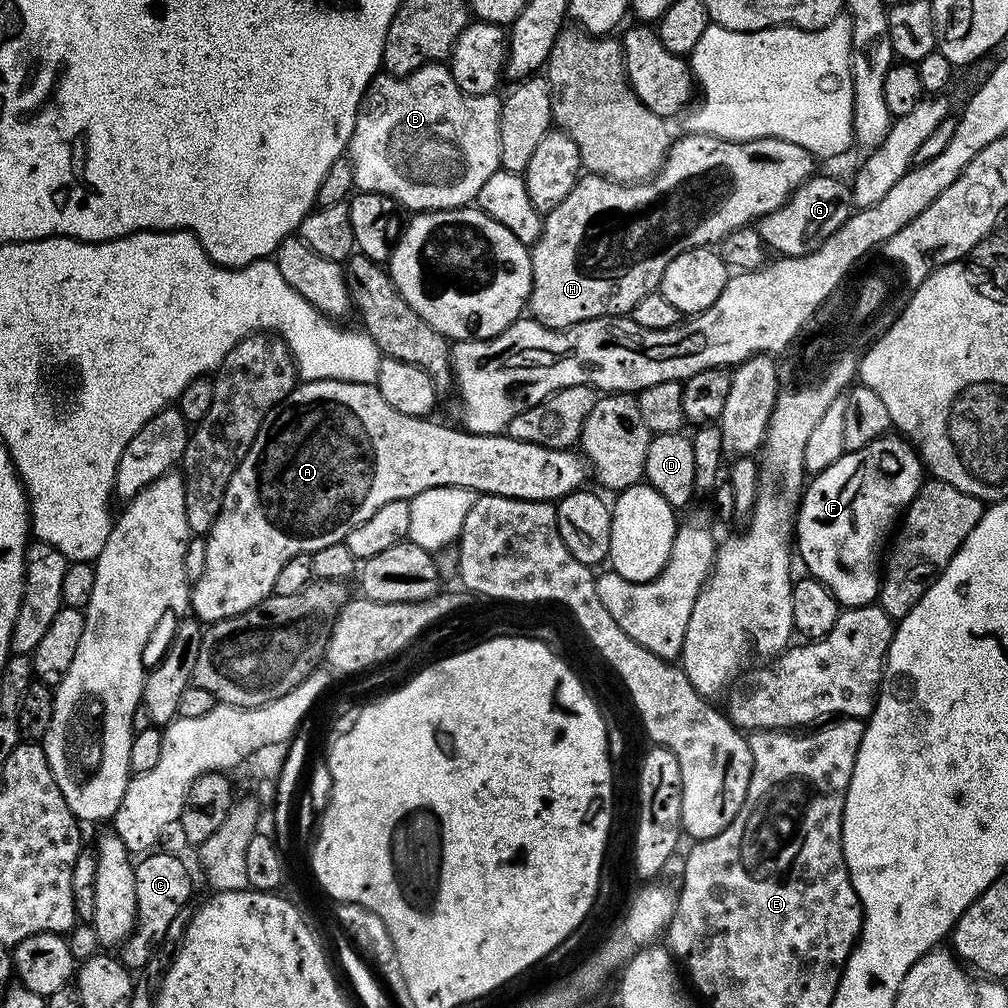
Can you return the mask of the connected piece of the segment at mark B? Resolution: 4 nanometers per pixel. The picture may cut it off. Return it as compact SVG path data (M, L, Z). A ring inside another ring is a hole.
M444 62L427 64L418 70L414 70L408 76L376 75L368 84L366 91L364 91L364 97L354 122L352 137L346 149L346 155L354 166L356 188L361 192L377 192L383 196L389 196L401 209L403 207L409 208L409 213L412 214L437 212L447 208L462 208L471 205L475 201L478 190L482 190L482 186L486 183L486 178L490 178L490 174L501 171L500 143L498 142L498 122L500 121L501 103L501 97L496 94L490 96L471 96L466 94L460 89L458 82L454 82L452 72L448 68L447 63Z

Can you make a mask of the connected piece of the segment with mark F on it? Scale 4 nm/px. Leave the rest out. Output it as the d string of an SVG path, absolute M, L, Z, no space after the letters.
M885 434L872 440L869 444L863 444L860 448L854 448L845 451L844 455L838 458L838 462L834 462L830 466L826 466L826 470L815 473L811 477L810 483L805 487L802 493L802 503L796 514L796 522L794 525L794 544L798 549L798 556L804 559L804 564L809 568L811 575L829 588L834 594L834 598L844 608L860 608L863 604L873 603L880 594L880 581L882 579L882 554L880 558L880 547L884 544L884 535L888 532L888 527L892 523L895 525L901 519L902 513L908 508L914 500L917 492L922 485L922 461L915 448L907 439L901 438L896 434Z

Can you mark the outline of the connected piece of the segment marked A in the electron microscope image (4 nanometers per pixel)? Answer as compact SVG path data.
M305 380L297 383L292 389L292 393L279 404L275 404L272 411L260 426L260 433L254 438L250 450L240 459L240 465L236 467L235 474L230 478L228 489L224 492L224 500L220 504L220 512L216 515L216 520L206 533L204 549L206 550L206 566L202 574L195 580L190 588L190 608L195 619L201 622L215 622L225 620L231 616L242 614L254 606L258 606L267 598L273 595L272 587L274 578L278 578L278 570L290 562L290 558L303 556L322 550L322 546L334 546L341 543L378 506L386 506L386 502L395 500L409 501L413 496L422 494L422 490L431 488L468 488L473 494L487 494L489 496L505 496L506 498L518 498L519 500L546 500L558 502L566 494L577 491L584 479L589 479L590 472L586 467L586 461L579 451L568 448L547 448L534 442L518 442L513 436L507 434L497 434L487 436L461 430L459 427L447 428L444 424L435 424L435 419L422 416L411 416L402 414L402 410L394 410L386 398L382 398L380 389L375 383L359 384L349 380Z

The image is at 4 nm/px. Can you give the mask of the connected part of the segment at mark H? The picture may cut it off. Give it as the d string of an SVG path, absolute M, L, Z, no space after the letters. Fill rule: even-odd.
M684 134L681 140L671 141L664 165L643 184L615 184L604 176L581 175L574 190L543 217L540 237L531 245L531 319L547 328L569 328L603 316L628 316L646 294L659 289L662 274L674 258L691 248L719 245L726 234L755 225L766 214L781 208L796 187L813 175L812 163L811 152L777 136L723 140Z

